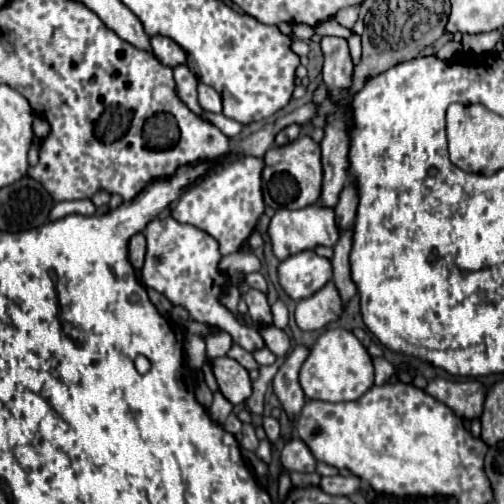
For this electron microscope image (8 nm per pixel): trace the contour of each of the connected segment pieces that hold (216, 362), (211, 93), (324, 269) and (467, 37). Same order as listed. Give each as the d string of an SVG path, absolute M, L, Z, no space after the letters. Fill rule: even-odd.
M225 356L225 358L213 358L213 360L209 360L209 364L211 364L211 370L215 374L221 394L233 406L237 406L249 398L251 380L249 380L247 370L239 362Z
M199 82L199 104L203 110L209 110L209 112L221 112L221 96L207 84Z
M313 250L297 252L285 258L277 268L279 284L293 300L303 300L315 294L331 280L331 274L331 262L323 256L317 256Z
M491 30L491 32L481 32L481 34L463 34L463 50L465 52L487 52L493 50L495 44L501 40L501 32L499 30Z

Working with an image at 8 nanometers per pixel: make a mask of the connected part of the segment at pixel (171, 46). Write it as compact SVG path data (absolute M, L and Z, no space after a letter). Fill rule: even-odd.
M153 36L151 38L151 48L153 48L155 56L159 58L159 62L165 64L165 66L175 68L179 64L185 64L185 58L187 58L185 50L167 36Z

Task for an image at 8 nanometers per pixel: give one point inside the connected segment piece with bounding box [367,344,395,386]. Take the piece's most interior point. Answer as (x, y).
(384, 370)

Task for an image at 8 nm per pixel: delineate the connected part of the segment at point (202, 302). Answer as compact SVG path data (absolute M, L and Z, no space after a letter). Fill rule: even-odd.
M171 214L153 218L145 226L143 234L147 238L147 258L141 269L145 286L163 294L173 306L185 308L191 320L223 328L225 332L231 334L235 344L245 348L247 352L265 348L263 336L257 332L257 328L241 324L235 318L235 314L221 304L221 294L229 288L229 278L219 268L221 252L219 252L219 242L213 236L191 224L177 222Z

